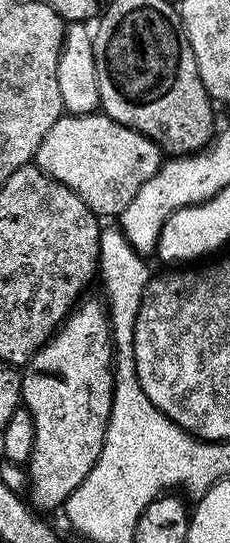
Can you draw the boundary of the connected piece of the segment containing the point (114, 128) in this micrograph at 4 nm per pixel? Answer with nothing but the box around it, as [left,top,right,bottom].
[33,113,164,217]

